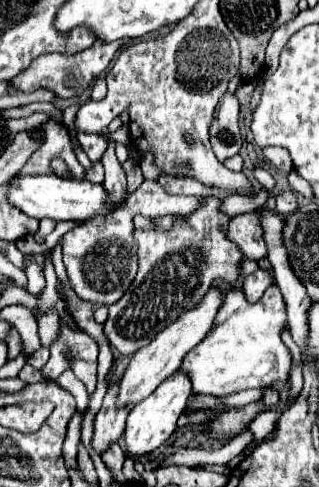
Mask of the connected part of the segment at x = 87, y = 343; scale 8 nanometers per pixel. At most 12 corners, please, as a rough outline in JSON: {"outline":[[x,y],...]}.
{"outline":[[61,327],[41,369],[55,379],[73,367],[87,393],[97,387],[97,343]]}

